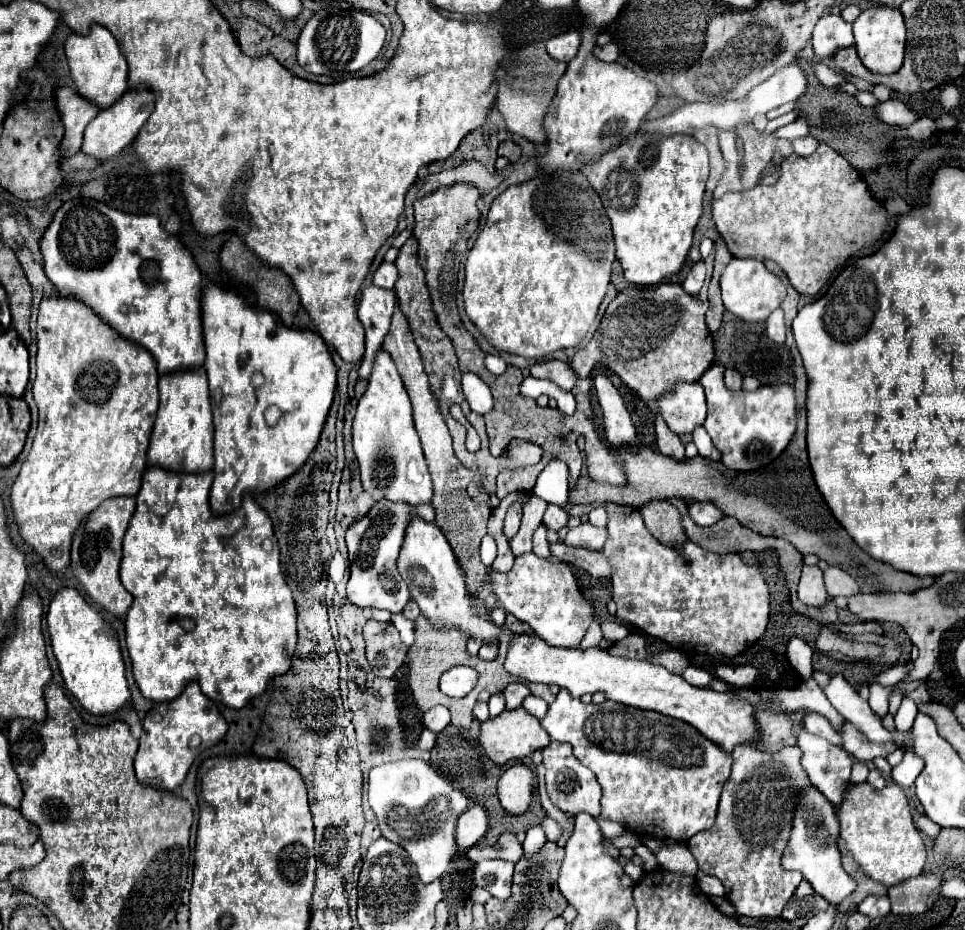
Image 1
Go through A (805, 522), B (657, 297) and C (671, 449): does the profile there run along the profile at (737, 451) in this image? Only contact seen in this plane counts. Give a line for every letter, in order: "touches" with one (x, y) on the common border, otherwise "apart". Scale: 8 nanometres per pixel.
A: touches (773, 460)
B: touches (704, 371)
C: apart

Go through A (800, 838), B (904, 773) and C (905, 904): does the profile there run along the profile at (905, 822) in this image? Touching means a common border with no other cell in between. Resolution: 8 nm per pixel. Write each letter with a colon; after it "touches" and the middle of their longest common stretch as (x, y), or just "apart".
A: touches (839, 822)
B: touches (898, 784)
C: touches (906, 879)

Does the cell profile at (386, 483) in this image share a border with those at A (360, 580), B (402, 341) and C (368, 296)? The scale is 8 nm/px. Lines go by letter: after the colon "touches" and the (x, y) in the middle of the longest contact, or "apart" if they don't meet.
A: touches (395, 501)
B: touches (413, 419)
C: touches (373, 362)

